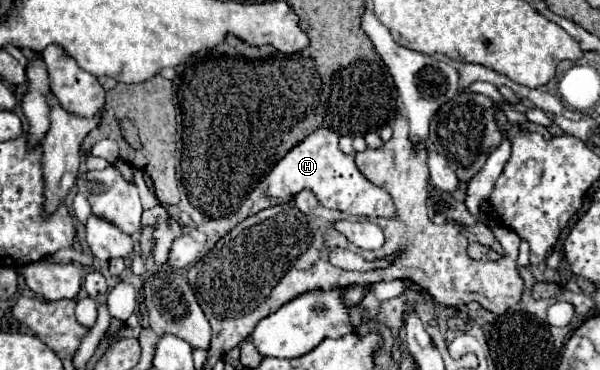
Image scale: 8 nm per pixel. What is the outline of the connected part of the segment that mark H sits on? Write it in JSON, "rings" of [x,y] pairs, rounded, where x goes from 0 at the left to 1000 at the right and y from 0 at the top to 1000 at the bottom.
{"rings":[[[543,343],[527,349],[507,381],[500,381],[487,408],[453,451],[453,462],[437,484],[440,532],[477,538],[497,527],[503,511],[517,511],[540,559],[577,570],[597,586],[643,586],[660,592],[660,565],[653,532],[620,489],[607,484],[593,451],[590,419],[577,419],[563,397],[563,365]]]}

